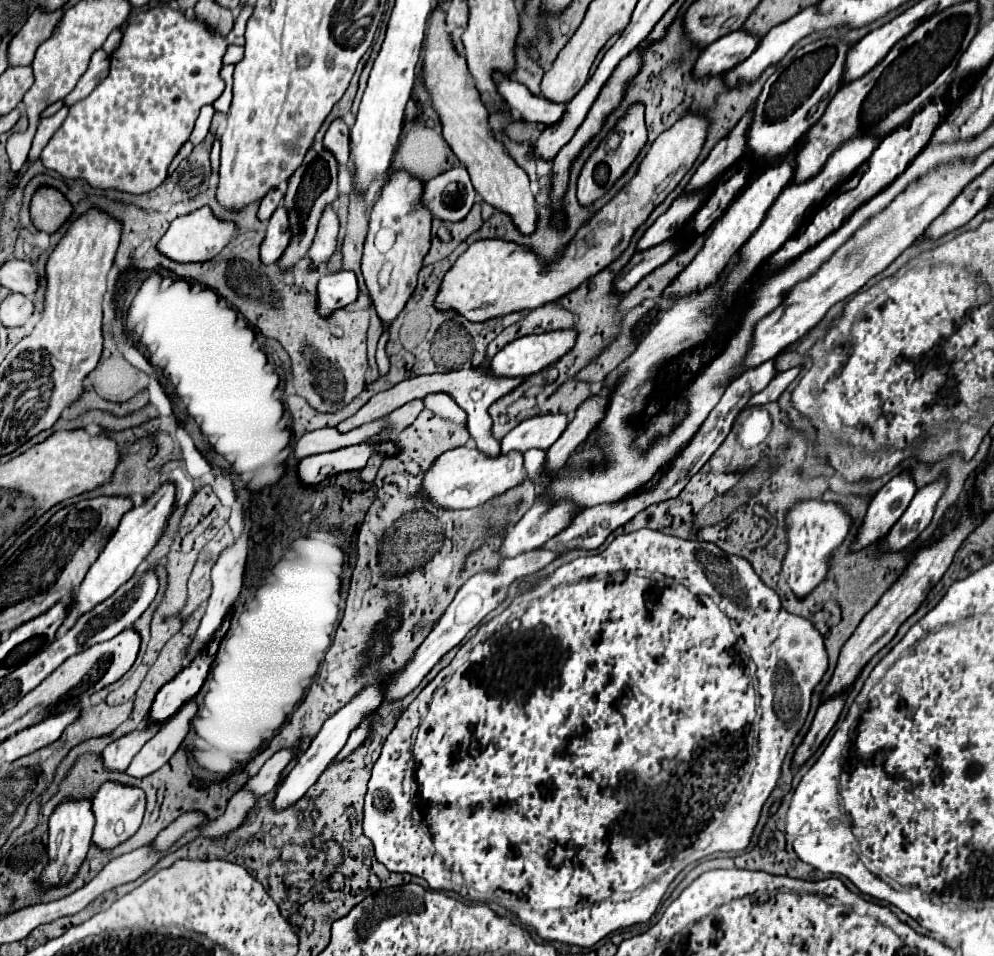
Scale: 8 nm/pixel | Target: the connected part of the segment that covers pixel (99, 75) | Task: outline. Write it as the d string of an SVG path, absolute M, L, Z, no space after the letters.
M99 48L91 56L91 62L89 62L89 68L87 68L85 76L79 78L73 92L65 98L65 106L73 106L75 102L83 100L91 92L91 88L95 88L107 74L109 74L109 54L103 52L103 48Z

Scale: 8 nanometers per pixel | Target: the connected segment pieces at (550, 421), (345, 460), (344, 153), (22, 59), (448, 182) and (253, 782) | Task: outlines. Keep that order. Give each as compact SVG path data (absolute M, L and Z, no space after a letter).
M543 414L523 420L501 440L501 454L511 450L527 452L531 448L547 450L561 436L565 426L567 426L565 414Z
M385 442L385 444L375 446L375 448L367 446L367 444L359 444L359 446L351 446L351 448L339 448L335 452L307 456L299 462L297 478L305 486L315 486L333 474L339 474L345 470L361 470L361 468L365 468L369 456L375 450L381 450L383 454L397 452L393 442Z
M337 118L335 122L331 122L325 138L323 138L325 148L329 148L339 164L347 164L349 162L349 126Z
M35 10L33 16L27 20L27 24L15 34L15 38L11 40L9 48L7 48L7 62L9 66L21 66L21 64L31 64L35 50L39 44L43 44L55 24L61 20L63 12L55 10L55 12L41 12Z
M459 166L425 182L421 204L431 212L433 218L459 222L469 214L475 194L477 192L473 190L467 168Z
M281 750L281 752L277 752L273 758L269 758L263 764L263 768L251 780L247 780L243 790L253 792L255 796L265 796L267 792L271 792L277 786L281 770L287 766L287 762L291 758L293 758L293 750Z

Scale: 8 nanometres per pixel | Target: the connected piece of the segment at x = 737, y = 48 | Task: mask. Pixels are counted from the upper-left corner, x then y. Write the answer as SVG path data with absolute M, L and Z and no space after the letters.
M745 30L731 32L719 40L715 40L711 46L707 46L693 66L693 78L705 78L705 76L717 76L719 72L725 72L733 68L735 64L743 62L751 52L757 48L759 38Z

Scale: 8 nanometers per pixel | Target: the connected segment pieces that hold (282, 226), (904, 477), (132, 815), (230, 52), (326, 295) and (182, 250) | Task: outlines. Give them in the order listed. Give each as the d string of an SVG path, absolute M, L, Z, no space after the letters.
M279 206L269 218L267 234L261 242L259 254L261 254L263 264L273 264L283 254L283 250L287 248L289 236L291 232L289 232L289 222L287 222L287 210L285 206Z
M903 470L901 474L891 478L871 500L867 516L863 520L861 532L859 532L853 548L861 550L867 544L875 542L879 536L887 534L889 528L901 518L901 514L909 506L911 498L915 496L915 492L917 492L917 488L915 488L915 482L911 480L909 470Z
M107 780L101 784L101 788L97 790L97 794L93 798L93 812L97 818L93 842L105 850L115 848L123 840L127 840L129 836L133 836L135 830L141 826L143 812L145 812L145 792L141 788L135 788L135 786Z
M229 44L227 46L227 52L223 56L223 64L237 64L243 56L243 46L235 46L235 44Z
M335 272L319 280L319 312L329 316L335 308L343 308L357 300L359 286L353 272Z
M203 206L199 210L193 210L185 216L175 218L171 222L169 230L165 232L165 236L159 240L157 248L161 254L165 254L167 258L177 260L177 262L203 262L203 260L215 258L233 240L235 234L237 234L235 222L219 220L209 206Z

